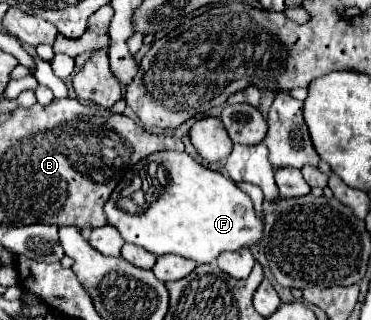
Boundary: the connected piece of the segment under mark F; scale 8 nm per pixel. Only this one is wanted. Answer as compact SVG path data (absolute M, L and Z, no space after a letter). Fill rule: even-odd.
M158 151L138 163L130 181L122 181L106 201L106 217L126 243L140 245L154 255L180 255L196 263L212 263L222 251L240 251L258 245L262 221L254 215L252 199L232 179L206 169L184 151ZM154 197L158 205L154 205Z

